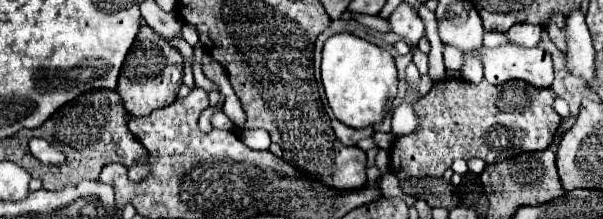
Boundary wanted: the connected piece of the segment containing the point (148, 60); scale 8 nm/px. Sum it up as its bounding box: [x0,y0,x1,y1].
[117,24,183,116]

